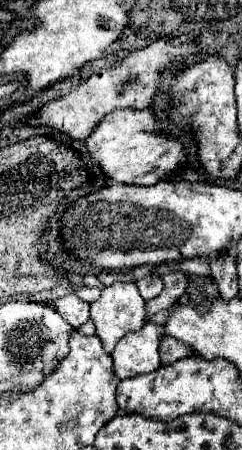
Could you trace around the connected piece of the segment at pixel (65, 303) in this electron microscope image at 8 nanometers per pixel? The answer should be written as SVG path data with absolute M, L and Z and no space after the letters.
M74 293L66 295L62 299L56 301L56 311L74 327L84 325L90 319L90 311L88 311L88 303L84 303L82 299L78 299Z

